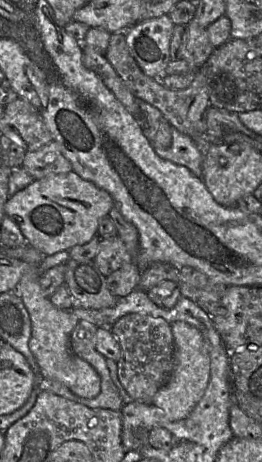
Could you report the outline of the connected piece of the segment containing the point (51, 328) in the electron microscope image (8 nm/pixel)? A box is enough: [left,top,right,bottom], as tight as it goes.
[16,262,101,398]

